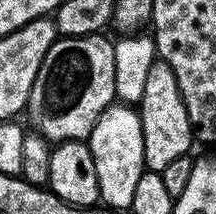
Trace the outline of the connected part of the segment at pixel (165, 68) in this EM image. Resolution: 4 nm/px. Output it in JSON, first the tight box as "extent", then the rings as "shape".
{"extent":[137,59,193,173],"shape":[[[156,59],[149,67],[145,91],[137,103],[141,131],[143,132],[143,163],[152,173],[162,173],[173,159],[181,159],[192,151],[193,134],[185,103],[181,99],[181,87],[177,87],[177,75],[169,63]]]}

